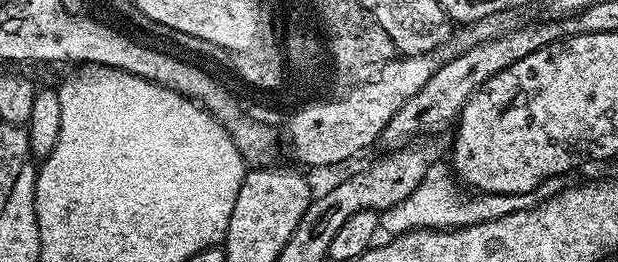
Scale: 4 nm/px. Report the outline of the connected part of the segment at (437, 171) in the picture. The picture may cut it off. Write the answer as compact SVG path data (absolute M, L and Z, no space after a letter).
M430 164L427 175L403 199L403 203L395 203L395 207L381 213L381 228L389 235L410 233L412 229L444 229L452 231L468 225L478 225L484 221L494 221L508 213L519 212L521 209L533 208L535 201L528 193L477 193L473 197L461 197L462 186L451 172L450 166Z

